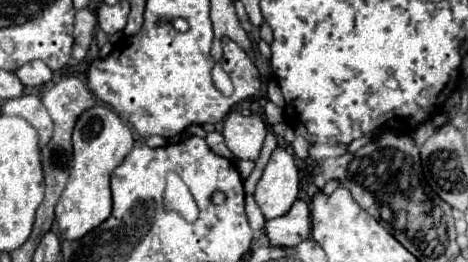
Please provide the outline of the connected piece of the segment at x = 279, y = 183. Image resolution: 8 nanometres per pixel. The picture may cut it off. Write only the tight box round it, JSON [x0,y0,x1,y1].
[254,147,300,219]

